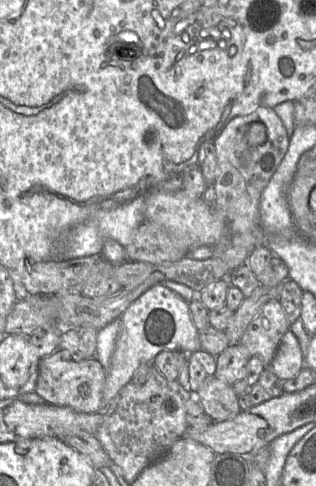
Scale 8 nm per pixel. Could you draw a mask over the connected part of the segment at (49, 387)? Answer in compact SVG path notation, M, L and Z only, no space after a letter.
M58 348L52 354L40 358L34 392L50 405L66 406L82 413L98 413L104 408L105 379L106 370L95 357L75 362L67 351Z

